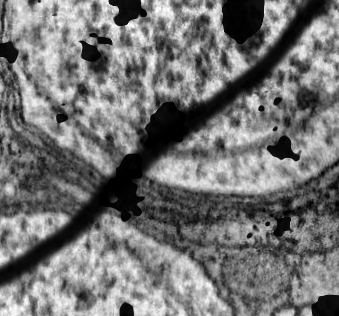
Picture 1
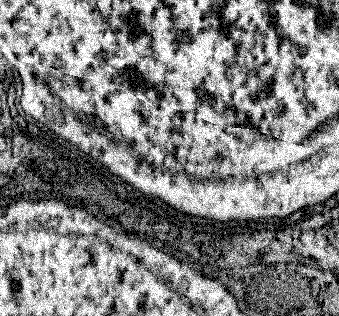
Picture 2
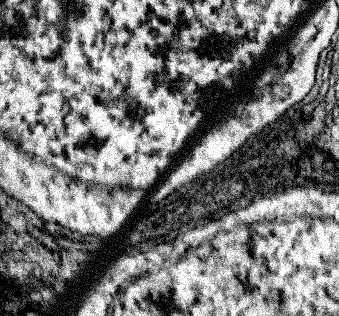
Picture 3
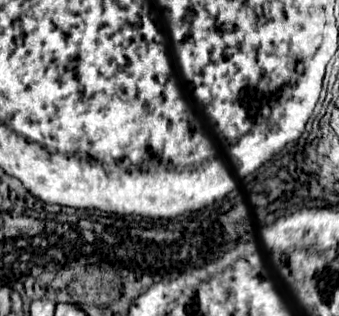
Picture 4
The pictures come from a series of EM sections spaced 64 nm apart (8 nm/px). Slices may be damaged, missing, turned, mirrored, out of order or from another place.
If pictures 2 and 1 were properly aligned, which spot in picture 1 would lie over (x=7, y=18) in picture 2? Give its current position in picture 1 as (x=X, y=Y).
(x=30, y=32)

